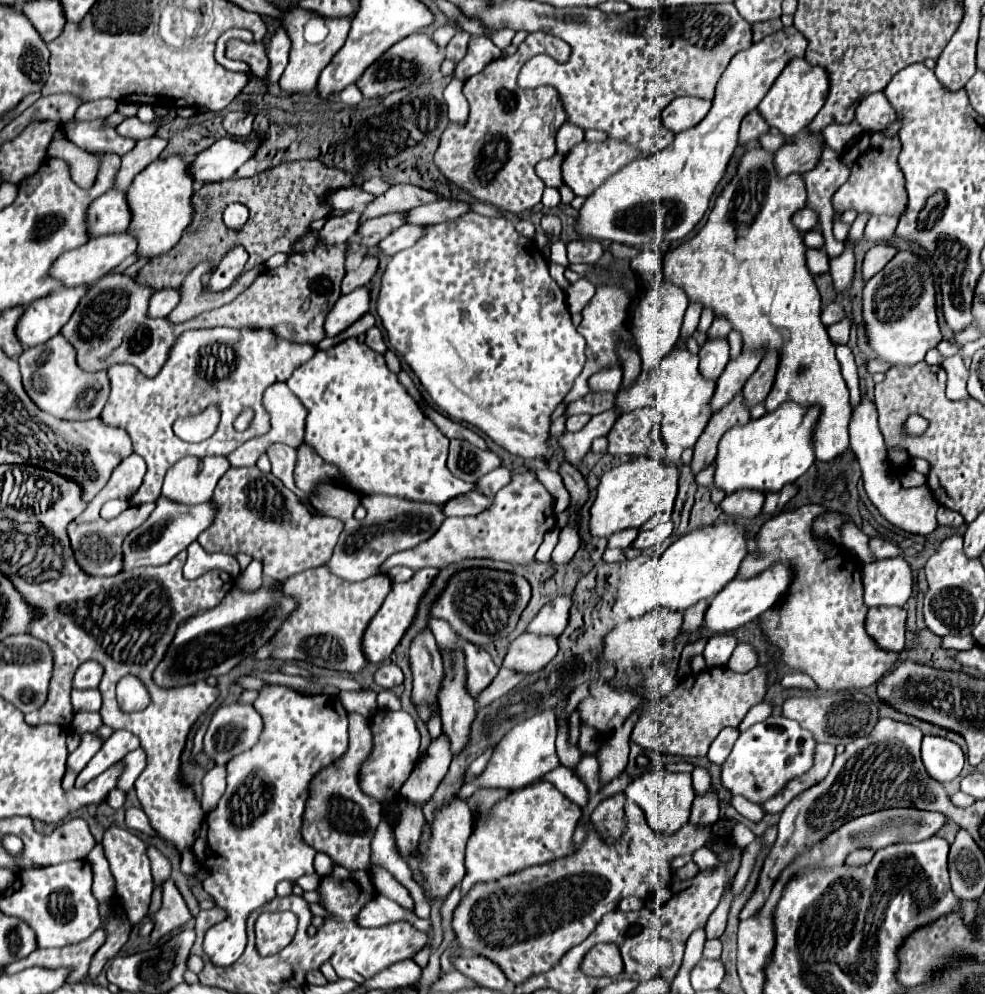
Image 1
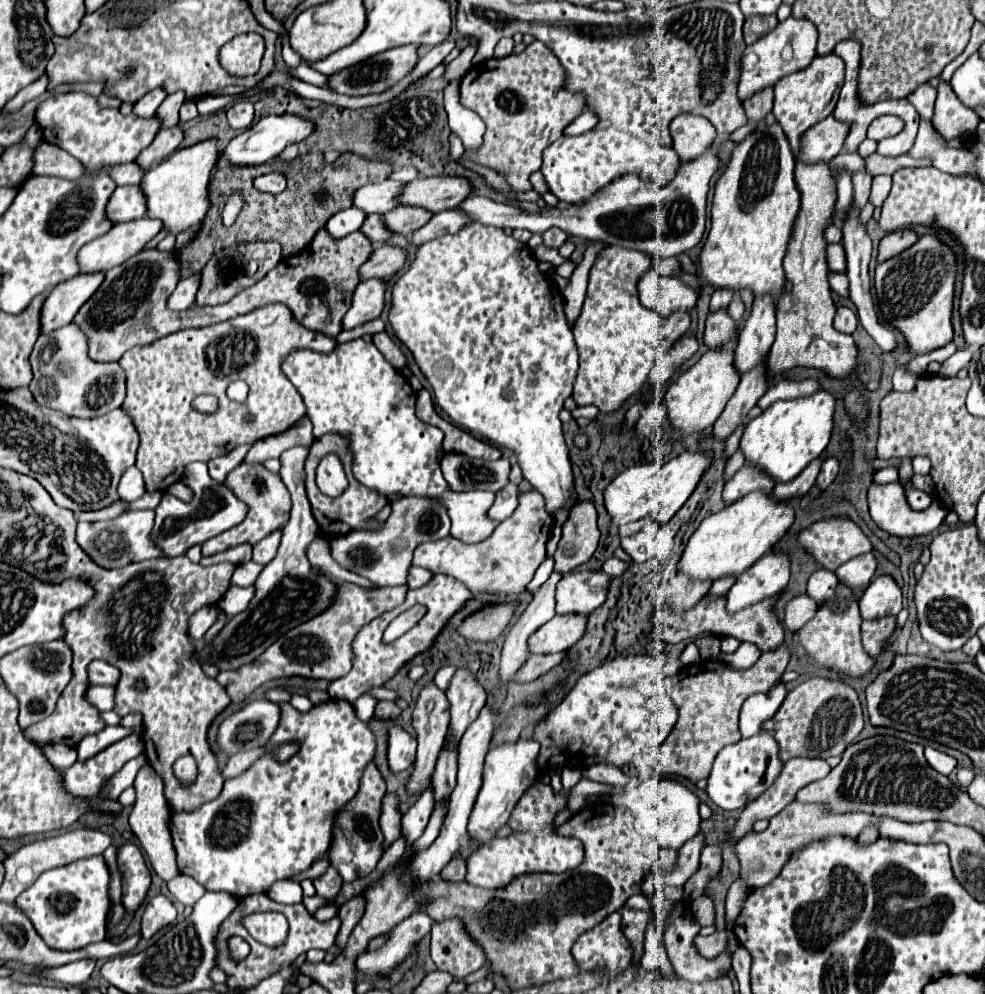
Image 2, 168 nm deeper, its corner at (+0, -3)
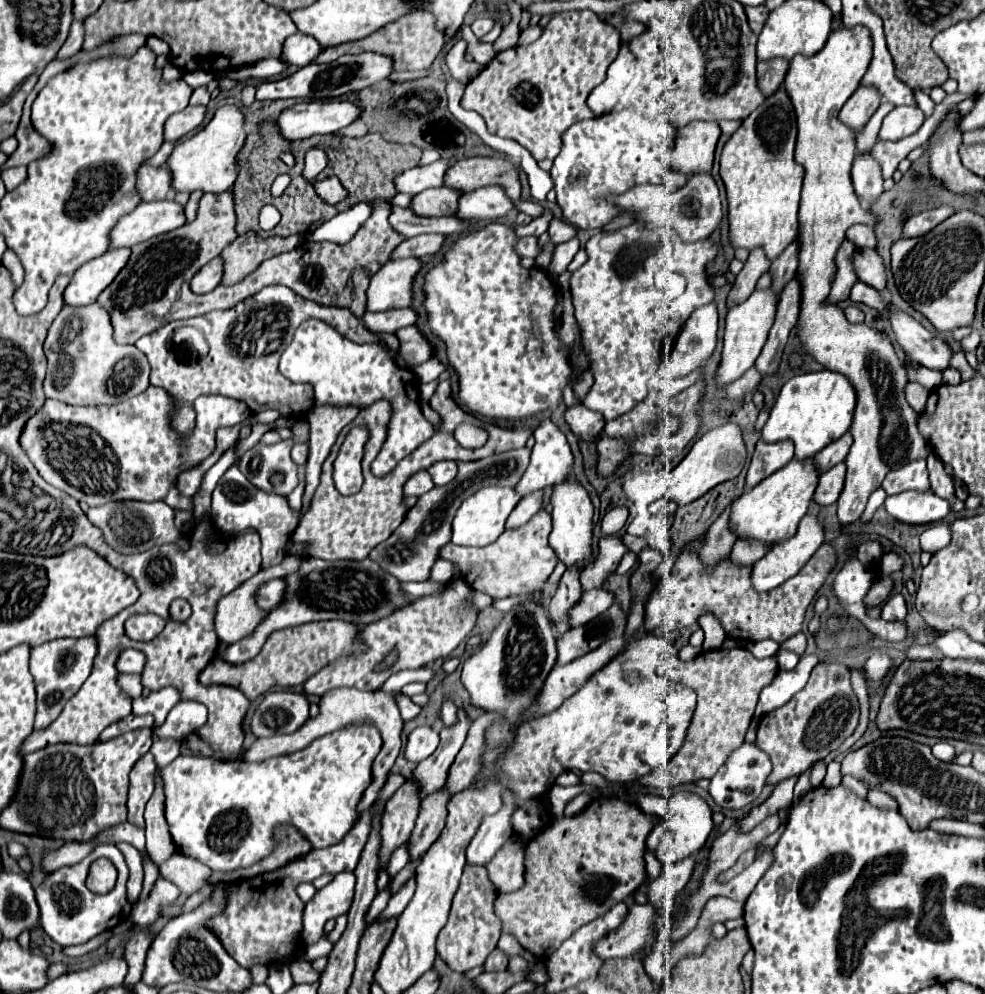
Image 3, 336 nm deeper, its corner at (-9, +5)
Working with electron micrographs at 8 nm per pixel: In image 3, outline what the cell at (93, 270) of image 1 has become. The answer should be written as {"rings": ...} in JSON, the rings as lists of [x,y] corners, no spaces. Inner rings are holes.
{"rings":[[[170,200],[140,202],[110,232],[110,248],[132,248],[184,224],[184,208]]]}

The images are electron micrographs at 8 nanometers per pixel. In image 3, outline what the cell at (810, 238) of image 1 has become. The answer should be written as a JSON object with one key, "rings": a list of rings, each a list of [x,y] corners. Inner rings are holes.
{"rings":[[[866,247],[856,250],[852,254],[852,264],[854,264],[854,270],[862,282],[876,288],[876,290],[886,288],[885,266],[875,250]]]}

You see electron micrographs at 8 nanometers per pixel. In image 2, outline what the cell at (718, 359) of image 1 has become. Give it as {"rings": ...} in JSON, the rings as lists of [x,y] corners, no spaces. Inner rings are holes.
{"rings":[[[727,310],[709,312],[707,326],[705,326],[705,344],[709,344],[709,348],[717,348],[725,344],[735,334],[735,326],[737,324],[731,322],[731,316],[727,314]]]}

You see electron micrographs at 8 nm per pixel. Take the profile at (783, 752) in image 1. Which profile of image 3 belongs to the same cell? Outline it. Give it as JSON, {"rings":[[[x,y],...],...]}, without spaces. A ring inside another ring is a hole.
{"rings":[[[744,742],[740,748],[736,748],[728,756],[728,762],[724,762],[720,766],[720,770],[714,774],[714,778],[710,780],[708,792],[712,794],[714,802],[722,808],[744,808],[760,796],[770,772],[772,772],[772,762],[770,762],[768,754],[764,750],[760,750],[756,746],[756,742]]]}

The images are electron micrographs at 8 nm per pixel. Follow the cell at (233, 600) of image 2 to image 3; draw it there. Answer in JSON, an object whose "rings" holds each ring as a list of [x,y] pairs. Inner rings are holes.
{"rings":[[[274,578],[274,580],[264,582],[264,584],[256,590],[254,600],[256,600],[256,604],[258,604],[260,608],[272,610],[272,606],[276,606],[276,602],[280,600],[280,594],[284,594],[284,580]]]}

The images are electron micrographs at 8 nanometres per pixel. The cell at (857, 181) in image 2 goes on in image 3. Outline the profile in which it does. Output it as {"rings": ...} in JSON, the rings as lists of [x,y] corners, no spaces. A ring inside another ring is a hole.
{"rings":[[[954,92],[954,94],[946,96],[944,102],[936,104],[934,114],[924,120],[922,128],[920,128],[916,134],[912,134],[912,136],[908,136],[908,138],[902,138],[902,140],[898,140],[898,142],[890,142],[890,140],[880,140],[880,142],[876,142],[874,148],[872,148],[872,156],[874,156],[874,160],[878,162],[878,166],[880,166],[880,170],[882,170],[882,176],[884,176],[884,178],[890,178],[890,176],[894,174],[894,170],[898,168],[898,164],[908,156],[908,152],[912,152],[914,148],[922,146],[922,144],[936,132],[936,128],[938,128],[940,122],[944,120],[944,116],[946,116],[952,108],[956,108],[964,98],[968,98],[968,96],[964,96],[964,94],[960,94],[960,92]]]}

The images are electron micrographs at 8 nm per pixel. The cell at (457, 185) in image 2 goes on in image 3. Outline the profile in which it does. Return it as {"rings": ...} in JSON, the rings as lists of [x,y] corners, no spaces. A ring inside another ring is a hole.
{"rings":[[[468,158],[458,160],[444,174],[444,186],[454,188],[462,194],[474,192],[484,186],[500,186],[506,196],[512,200],[518,212],[524,212],[532,218],[542,214],[538,202],[526,202],[520,198],[518,166],[506,158]]]}

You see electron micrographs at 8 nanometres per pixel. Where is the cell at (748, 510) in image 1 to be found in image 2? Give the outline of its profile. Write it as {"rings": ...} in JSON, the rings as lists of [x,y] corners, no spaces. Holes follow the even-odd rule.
{"rings":[[[745,462],[743,468],[737,470],[735,476],[725,484],[723,500],[725,500],[725,504],[733,504],[735,500],[743,498],[745,494],[749,494],[753,490],[769,492],[769,490],[773,490],[773,486],[775,486],[775,482],[771,482],[771,478],[767,478],[767,474],[759,474],[759,470],[751,470],[751,466],[747,466],[747,462]]]}

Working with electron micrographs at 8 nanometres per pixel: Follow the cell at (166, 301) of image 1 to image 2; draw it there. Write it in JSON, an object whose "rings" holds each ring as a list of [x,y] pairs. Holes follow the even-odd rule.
{"rings":[[[193,274],[189,278],[183,278],[177,284],[171,298],[169,298],[169,308],[171,310],[187,310],[187,308],[191,308],[193,302],[195,302],[195,294],[199,290],[199,282],[201,282],[201,274]]]}

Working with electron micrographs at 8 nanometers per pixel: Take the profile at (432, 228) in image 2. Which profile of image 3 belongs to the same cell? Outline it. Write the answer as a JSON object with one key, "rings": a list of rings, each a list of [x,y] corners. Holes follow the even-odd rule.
{"rings":[[[482,188],[472,194],[462,194],[458,200],[456,218],[464,222],[482,222],[496,220],[506,216],[512,210],[510,198],[498,188]]]}

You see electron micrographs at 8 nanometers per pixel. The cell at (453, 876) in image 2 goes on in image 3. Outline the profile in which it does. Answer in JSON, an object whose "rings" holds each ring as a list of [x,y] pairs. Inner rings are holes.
{"rings":[[[466,864],[464,874],[460,878],[460,886],[452,900],[452,910],[446,926],[438,934],[436,950],[440,958],[454,970],[454,972],[466,972],[470,968],[482,966],[488,954],[496,948],[500,938],[500,920],[496,918],[492,906],[496,900],[496,888],[488,880],[486,868],[476,864]]]}

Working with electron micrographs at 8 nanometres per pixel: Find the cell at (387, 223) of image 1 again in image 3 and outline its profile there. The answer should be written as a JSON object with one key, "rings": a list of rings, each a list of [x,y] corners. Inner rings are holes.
{"rings":[[[444,186],[430,188],[430,190],[424,190],[412,198],[410,210],[416,216],[424,216],[424,218],[452,216],[456,212],[458,198],[460,198],[458,190],[446,190]]]}

